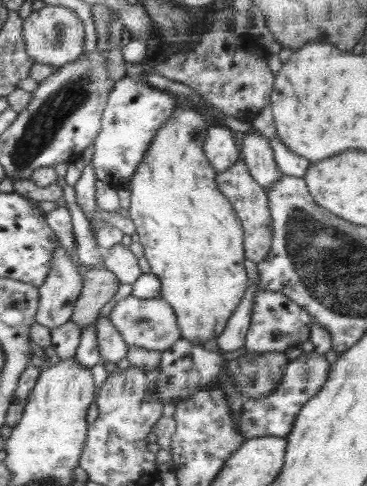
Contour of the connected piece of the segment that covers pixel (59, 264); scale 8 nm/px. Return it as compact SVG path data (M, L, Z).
M60 244L53 263L52 274L41 287L41 307L37 322L52 330L63 327L75 315L81 298L82 278L67 249Z

